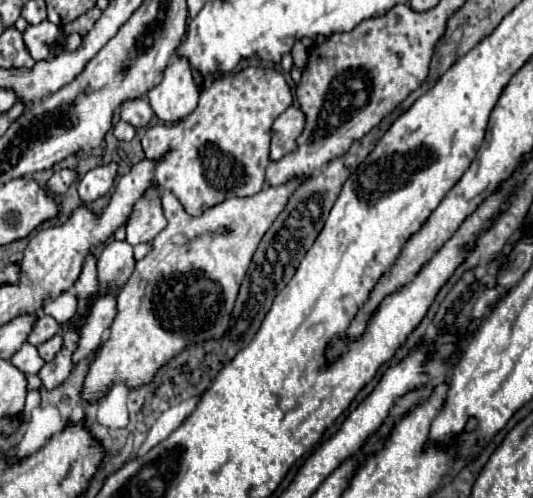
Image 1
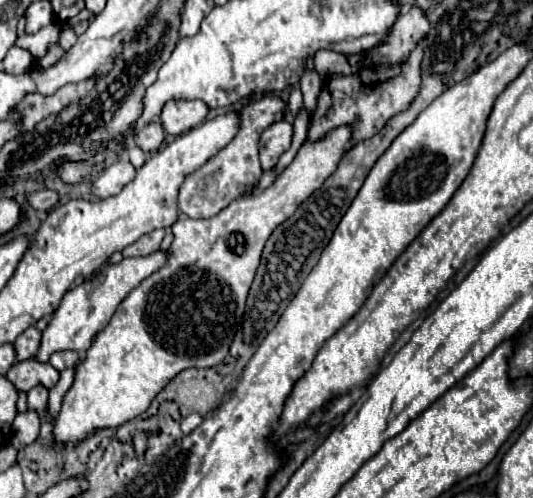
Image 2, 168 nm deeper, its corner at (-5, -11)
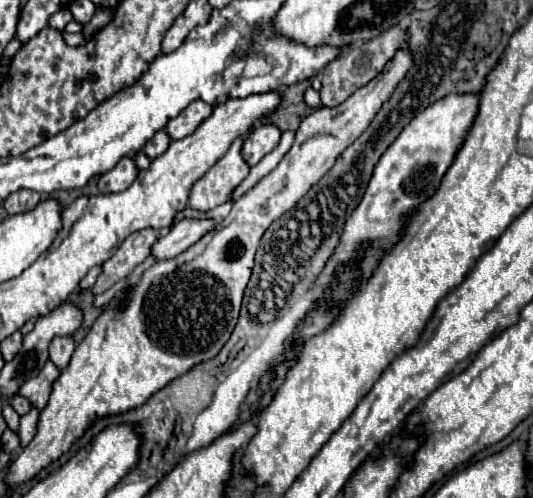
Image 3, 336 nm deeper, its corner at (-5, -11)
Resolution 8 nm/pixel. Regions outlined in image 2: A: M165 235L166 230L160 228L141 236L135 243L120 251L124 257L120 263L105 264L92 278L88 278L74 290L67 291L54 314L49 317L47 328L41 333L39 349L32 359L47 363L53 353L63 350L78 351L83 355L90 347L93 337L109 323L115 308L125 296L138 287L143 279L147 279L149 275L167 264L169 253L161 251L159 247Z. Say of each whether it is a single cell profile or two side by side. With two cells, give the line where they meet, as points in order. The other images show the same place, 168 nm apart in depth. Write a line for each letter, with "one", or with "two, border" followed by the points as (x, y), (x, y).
A: two, border (159, 249), (157, 248), (149, 254), (124, 258)

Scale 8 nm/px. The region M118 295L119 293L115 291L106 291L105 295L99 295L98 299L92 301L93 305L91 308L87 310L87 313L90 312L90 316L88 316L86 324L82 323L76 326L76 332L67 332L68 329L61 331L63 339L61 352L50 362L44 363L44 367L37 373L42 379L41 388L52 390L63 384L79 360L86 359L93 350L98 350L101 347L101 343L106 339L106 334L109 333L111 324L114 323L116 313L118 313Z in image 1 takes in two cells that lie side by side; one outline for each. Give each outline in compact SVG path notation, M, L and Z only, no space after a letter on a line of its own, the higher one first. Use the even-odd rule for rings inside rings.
M106 291L105 295L99 295L98 299L92 301L93 305L87 310L90 316L86 324L80 324L82 337L79 337L78 348L72 355L74 365L79 360L86 359L93 350L98 350L105 341L106 334L109 333L109 328L118 313L118 295L118 292Z
M80 325L76 326L76 332L67 332L68 329L61 331L63 345L61 352L50 362L44 363L38 371L38 376L42 379L42 387L48 390L57 388L67 380L73 370L74 361L72 355L78 348L79 337L82 337Z

